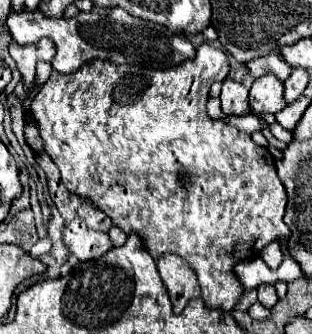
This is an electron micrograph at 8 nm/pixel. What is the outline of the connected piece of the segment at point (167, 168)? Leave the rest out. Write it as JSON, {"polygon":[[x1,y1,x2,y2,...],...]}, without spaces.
{"polygon":[[203,43,197,49,197,57,193,61,181,63,179,67,171,67,171,69,145,69,145,67,135,67,135,65,117,65,117,63,109,63,105,59,93,59,91,63,85,63,83,67,79,67,77,71,73,71,69,75,53,69,49,81,41,87,41,91,31,101,31,107,29,107,31,115,37,121,37,129,39,129,39,135,43,139,45,153,53,159,53,163,61,171,63,185,71,193,79,195,81,199,89,199,93,205,97,205,113,221,113,225,119,227,123,233,127,233,127,235,137,233,141,237,145,249,155,259,159,259,165,253,181,255,195,269,195,273,199,277,201,297,203,297,205,305,211,309,221,309,221,311,231,311,245,291,241,281,235,277,233,267,241,261,257,257,261,253,261,249,265,245,273,243,275,239,283,239,283,237,291,235,289,227,283,223,287,195,285,195,285,187,283,187,281,179,277,177,273,155,265,147,253,143,249,133,241,133,239,129,231,127,223,119,211,119,205,111,211,83,223,81,227,77,227,73,229,73,227,53,223,49,211,45,211,43]]}

